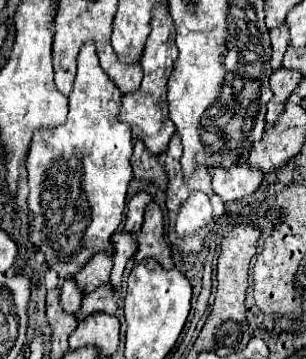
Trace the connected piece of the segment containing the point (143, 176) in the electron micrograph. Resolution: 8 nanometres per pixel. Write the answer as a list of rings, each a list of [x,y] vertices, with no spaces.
[[[135,142],[133,156],[131,156],[131,168],[133,168],[133,176],[137,180],[153,182],[161,190],[167,188],[167,174],[163,170],[159,158],[149,154],[141,142]]]

